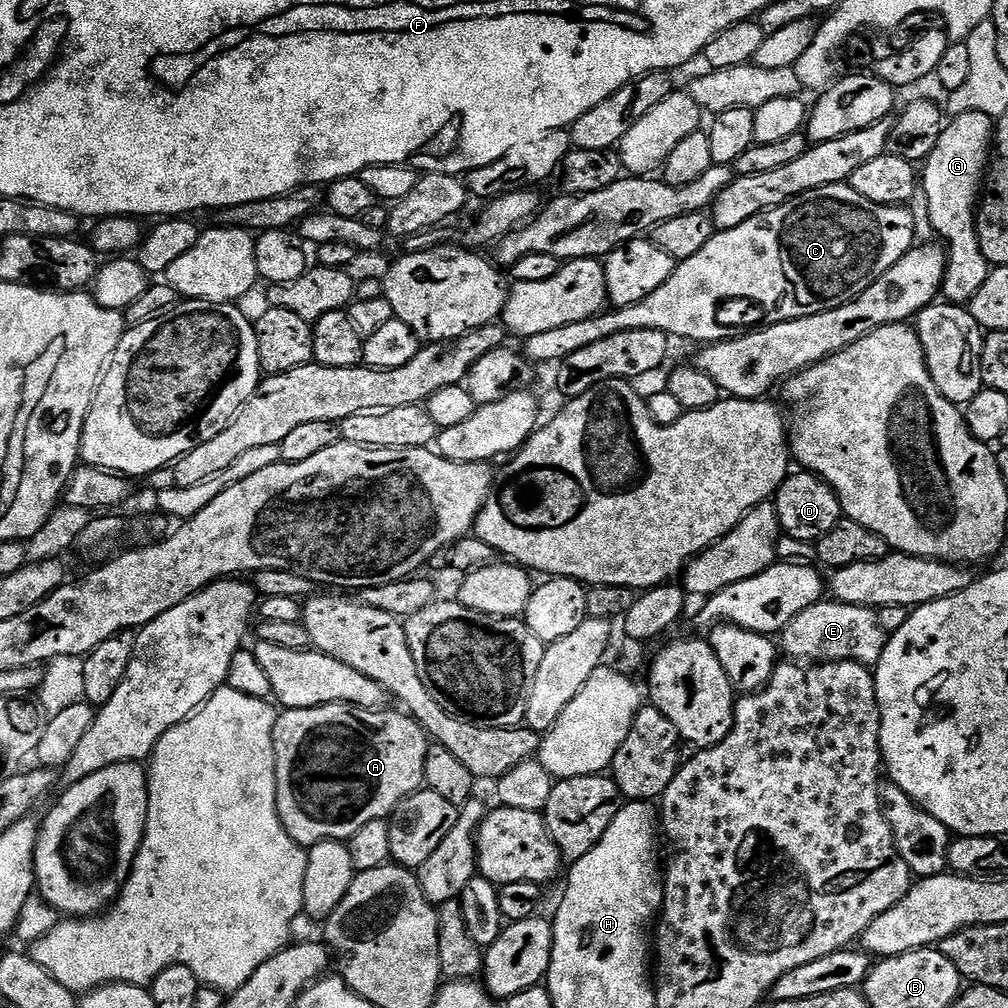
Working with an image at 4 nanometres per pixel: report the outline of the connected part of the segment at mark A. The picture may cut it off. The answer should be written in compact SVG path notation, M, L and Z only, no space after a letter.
M323 704L317 708L289 708L277 715L276 725L272 731L274 758L276 759L276 809L286 834L290 834L290 838L294 838L294 842L298 842L301 846L311 846L323 840L346 842L361 826L366 826L366 822L387 820L407 796L419 792L425 787L424 771L430 743L428 733L407 711L384 711L380 708L359 708L356 704Z

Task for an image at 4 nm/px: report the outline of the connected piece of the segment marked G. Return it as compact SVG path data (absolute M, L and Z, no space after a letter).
M982 112L958 114L945 123L934 150L922 164L922 185L930 202L932 230L937 237L941 236L948 257L943 291L949 292L952 298L971 298L982 282L986 282L990 271L976 233L976 213L993 147L993 117Z

